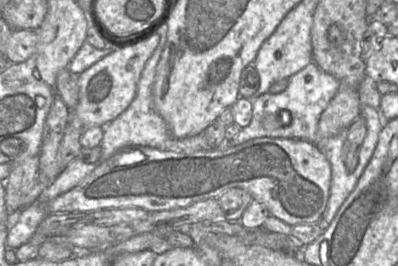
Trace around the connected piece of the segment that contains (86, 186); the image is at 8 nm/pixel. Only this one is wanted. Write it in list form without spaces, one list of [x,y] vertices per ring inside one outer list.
[[[260,137],[232,147],[193,152],[160,150],[147,146],[127,146],[96,167],[79,185],[59,195],[47,205],[52,213],[90,212],[108,208],[140,208],[148,212],[187,207],[210,198],[218,198],[232,188],[241,188],[266,205],[270,215],[294,226],[319,223],[329,199],[331,165],[312,142],[302,139]]]

